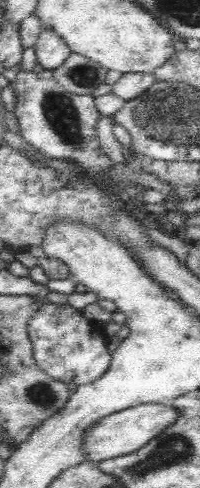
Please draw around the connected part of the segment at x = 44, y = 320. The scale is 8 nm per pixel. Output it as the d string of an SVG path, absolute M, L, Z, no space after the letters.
M44 304L35 312L28 325L28 334L33 346L33 360L46 375L54 382L60 381L65 385L76 384L81 387L85 384L96 382L107 370L112 362L109 343L106 344L106 338L98 332L92 330L91 320L88 320L80 310L65 305Z

